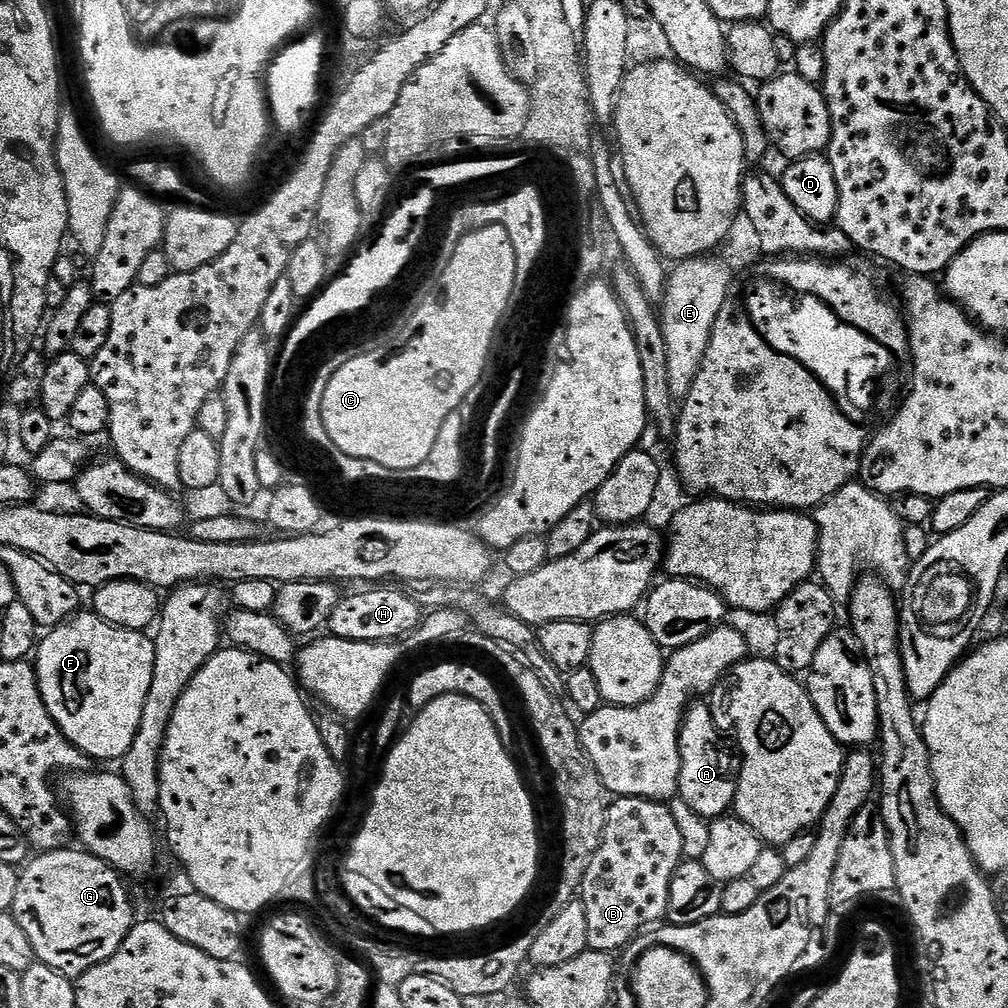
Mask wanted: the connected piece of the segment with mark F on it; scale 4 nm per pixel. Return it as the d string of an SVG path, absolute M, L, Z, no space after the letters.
M84 610L56 625L39 641L34 653L34 667L46 710L54 722L66 734L66 738L93 761L123 760L138 726L142 722L142 706L146 706L146 694L150 694L150 682L154 678L154 654L156 646L151 635L114 626L98 618L91 610Z

